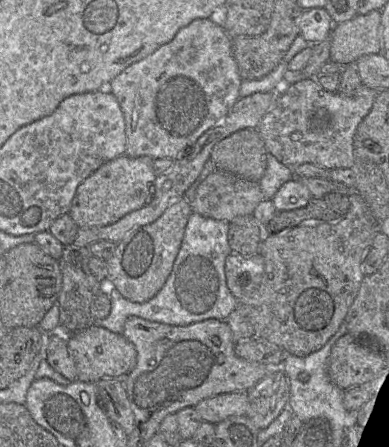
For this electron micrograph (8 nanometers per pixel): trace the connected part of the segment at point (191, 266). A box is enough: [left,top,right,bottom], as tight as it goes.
[94,212,238,334]

